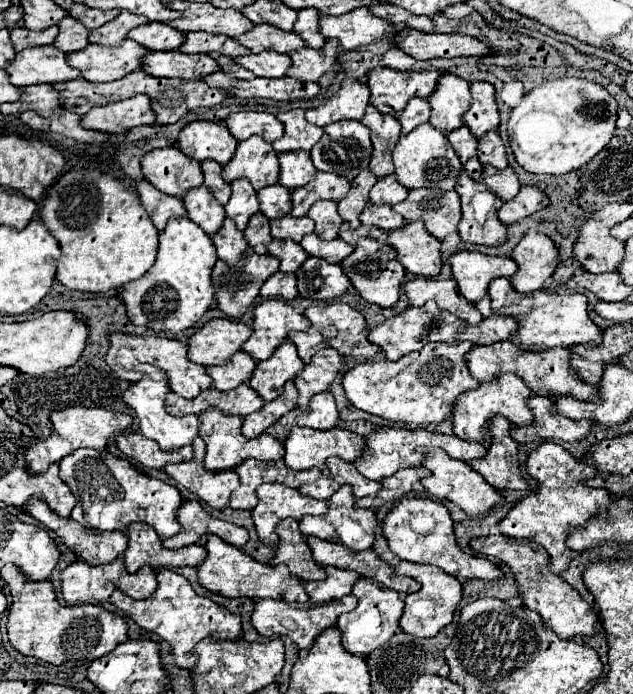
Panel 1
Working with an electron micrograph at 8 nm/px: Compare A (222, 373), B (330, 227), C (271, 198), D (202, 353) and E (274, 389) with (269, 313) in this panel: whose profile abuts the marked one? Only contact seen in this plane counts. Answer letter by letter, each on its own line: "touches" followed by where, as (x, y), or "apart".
A: touches (249, 354)
B: apart
C: apart
D: touches (248, 337)
E: touches (273, 351)

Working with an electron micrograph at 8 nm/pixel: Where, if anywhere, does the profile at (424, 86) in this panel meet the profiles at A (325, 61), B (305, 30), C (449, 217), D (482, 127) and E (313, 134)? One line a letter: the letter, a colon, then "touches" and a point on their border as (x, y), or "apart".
A: apart
B: apart
C: apart
D: apart
E: apart

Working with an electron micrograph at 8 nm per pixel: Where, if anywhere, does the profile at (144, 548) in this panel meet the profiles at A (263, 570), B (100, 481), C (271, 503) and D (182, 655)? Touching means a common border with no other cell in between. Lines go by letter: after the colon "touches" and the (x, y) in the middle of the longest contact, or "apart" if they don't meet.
A: touches (204, 555)
B: touches (147, 525)
C: apart
D: touches (163, 567)

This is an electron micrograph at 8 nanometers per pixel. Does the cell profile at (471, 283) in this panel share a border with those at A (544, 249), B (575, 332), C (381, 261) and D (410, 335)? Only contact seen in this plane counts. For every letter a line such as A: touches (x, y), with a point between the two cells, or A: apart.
A: touches (515, 263)
B: touches (494, 279)
C: apart
D: apart

